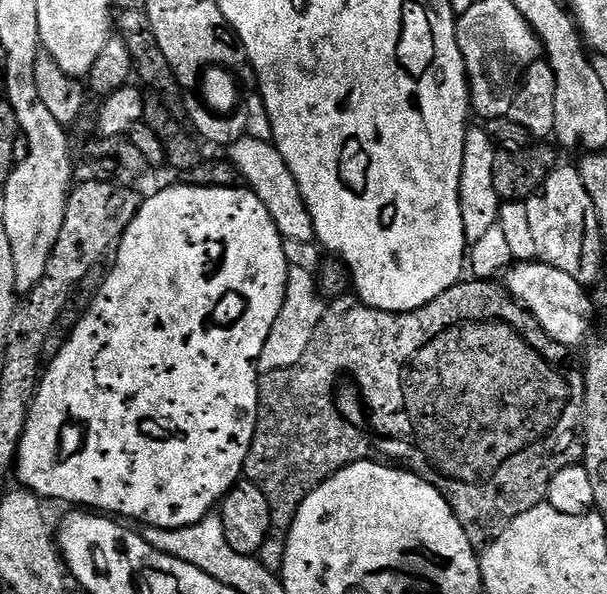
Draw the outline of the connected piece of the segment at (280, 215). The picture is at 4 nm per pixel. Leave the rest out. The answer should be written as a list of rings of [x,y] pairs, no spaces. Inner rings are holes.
[[[248,135],[239,138],[234,145],[228,146],[227,159],[237,168],[238,178],[267,207],[267,215],[275,219],[275,227],[284,239],[296,239],[299,243],[314,240],[313,220],[307,211],[307,203],[291,175],[291,167],[279,155],[272,141],[260,141]]]

